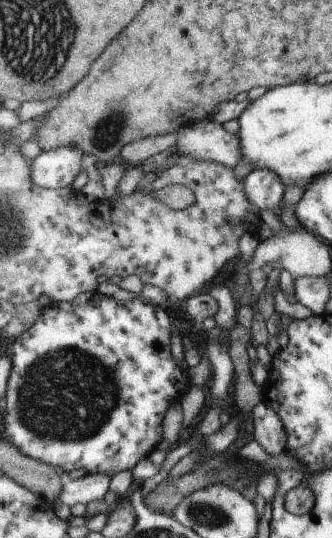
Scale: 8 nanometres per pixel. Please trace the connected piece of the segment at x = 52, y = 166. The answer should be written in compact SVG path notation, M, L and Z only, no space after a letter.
M75 146L44 150L33 164L33 183L49 189L70 187L82 172L84 153Z

